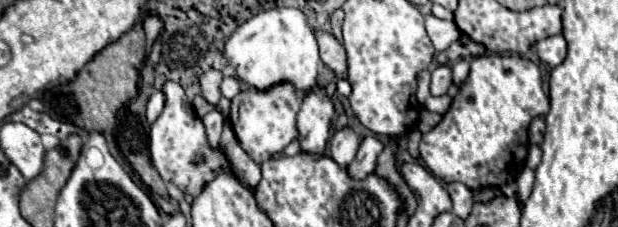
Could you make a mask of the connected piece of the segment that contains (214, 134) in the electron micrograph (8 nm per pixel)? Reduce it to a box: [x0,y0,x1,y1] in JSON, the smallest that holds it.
[203,110,223,146]

